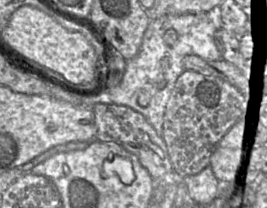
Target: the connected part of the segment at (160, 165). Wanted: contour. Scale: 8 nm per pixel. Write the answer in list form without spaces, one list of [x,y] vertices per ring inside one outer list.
[[[97,103],[91,105],[91,108],[97,128],[95,140],[115,143],[135,155],[155,182],[179,184],[183,181],[183,177],[174,171],[163,138],[142,114],[128,106],[116,104]]]

